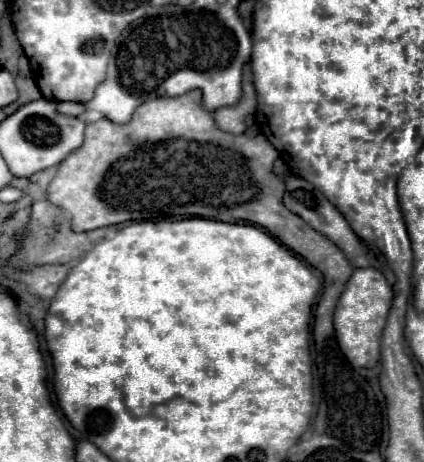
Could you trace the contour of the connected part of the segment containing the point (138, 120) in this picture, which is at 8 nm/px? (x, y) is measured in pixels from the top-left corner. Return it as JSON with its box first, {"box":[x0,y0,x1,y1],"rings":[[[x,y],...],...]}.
{"box":[47,91,353,337],"rings":[[[191,91],[181,97],[157,97],[141,103],[131,121],[125,125],[117,125],[109,119],[95,121],[85,129],[85,141],[79,149],[75,149],[57,169],[57,175],[47,187],[47,199],[53,205],[71,213],[73,231],[93,231],[99,227],[123,223],[123,221],[141,221],[141,219],[165,219],[165,217],[189,217],[199,215],[217,221],[247,221],[253,225],[265,227],[273,237],[277,237],[283,245],[287,245],[297,255],[305,257],[315,269],[319,269],[325,277],[323,295],[317,303],[317,313],[325,311],[329,315],[315,315],[315,337],[325,337],[325,333],[333,331],[333,311],[345,289],[347,279],[353,273],[351,263],[343,255],[343,251],[329,241],[325,235],[311,229],[301,217],[285,209],[281,203],[283,197],[283,181],[273,175],[273,161],[279,157],[277,149],[269,145],[265,135],[249,137],[245,135],[229,135],[217,129],[209,111],[201,107],[201,93]]]}

